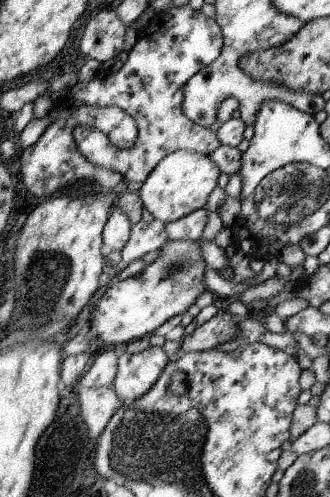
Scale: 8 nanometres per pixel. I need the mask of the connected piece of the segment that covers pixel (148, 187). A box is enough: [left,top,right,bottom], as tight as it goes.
[139,150,220,224]

